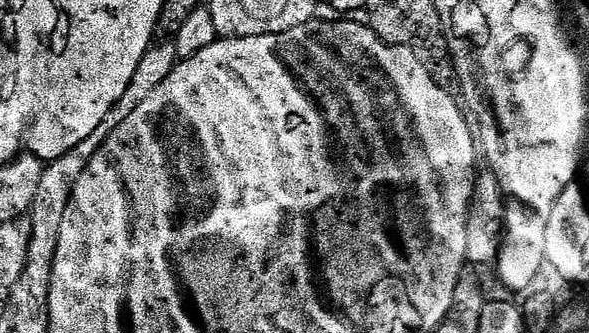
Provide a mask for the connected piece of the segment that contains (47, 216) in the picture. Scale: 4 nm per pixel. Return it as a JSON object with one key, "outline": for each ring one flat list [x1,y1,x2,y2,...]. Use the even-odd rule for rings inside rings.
{"outline":[[155,43,151,46,144,54,144,58,140,58,140,66,136,66,136,74,132,74,132,82,128,82,128,90,124,90,124,94,118,99,114,109,108,114,104,114,104,122,100,122,100,126,96,126,96,130,92,130,92,134,88,134,88,138,84,138,84,142,80,142,80,146,72,146,72,150,68,150,68,154,49,161,43,167,40,186,36,186,34,206,28,214,30,249,24,273,27,281,29,279,42,281,46,260,54,260,60,222,64,218,64,210,70,201,70,192,74,189,74,183,78,181,80,174,84,174,92,154,96,154,96,150,100,150,100,146,109,138,112,130,116,130,116,126,120,126,120,122,124,122,124,118,128,118,128,114,132,114,132,110,136,110,136,106,140,102,144,102,144,98,148,98,148,94,152,94,152,90,156,90,156,86,160,86,160,82,164,82,164,78,168,78,168,74,173,70,177,60,173,43]]}

